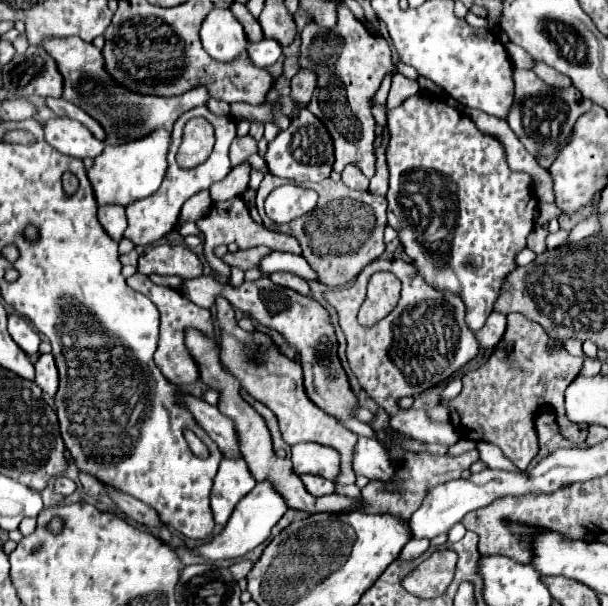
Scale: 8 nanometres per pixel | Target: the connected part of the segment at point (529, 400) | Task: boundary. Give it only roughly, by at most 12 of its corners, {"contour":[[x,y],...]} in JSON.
{"contour":[[509,314],[487,362],[449,408],[461,438],[499,446],[519,470],[539,452],[535,418],[567,420],[583,358],[551,350],[543,326]]}

